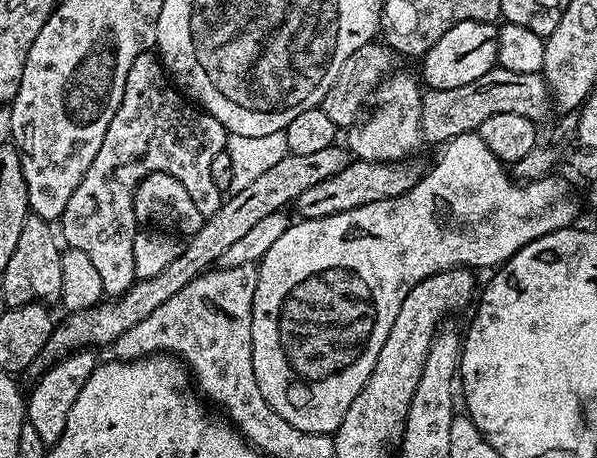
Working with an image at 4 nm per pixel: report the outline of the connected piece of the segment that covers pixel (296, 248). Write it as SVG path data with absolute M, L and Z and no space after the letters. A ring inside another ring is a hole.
M477 131L465 132L454 136L441 149L442 157L430 168L430 173L422 177L412 188L412 192L399 194L393 198L377 200L371 204L361 204L352 210L337 212L324 218L315 220L299 219L291 223L284 230L280 238L272 243L267 253L261 258L257 265L258 285L255 290L254 308L252 316L252 366L255 370L256 382L259 384L260 394L266 399L267 405L298 430L306 432L333 434L344 419L348 406L352 400L361 392L361 388L368 382L376 366L377 355L384 346L388 332L400 311L401 303L408 297L410 288L416 286L421 280L428 279L437 272L446 269L469 269L490 268L494 270L503 263L505 252L511 252L513 256L521 248L522 235L520 226L512 222L512 214L508 209L512 206L512 190L506 188L504 173L498 172L496 157L490 156L487 148L482 148L482 139L478 137ZM494 212L494 220L485 224L484 221Z

